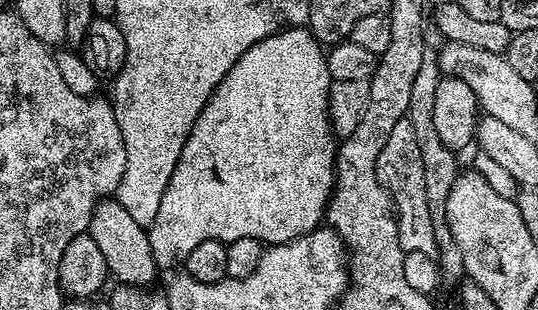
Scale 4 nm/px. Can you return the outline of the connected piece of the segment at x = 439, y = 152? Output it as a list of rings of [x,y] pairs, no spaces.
[[[432,49],[425,50],[422,66],[414,77],[406,117],[410,121],[410,125],[414,125],[414,133],[418,136],[418,150],[422,156],[422,173],[426,180],[426,205],[430,205],[430,221],[434,225],[434,241],[436,242],[440,274],[454,285],[465,278],[464,262],[462,253],[454,241],[454,235],[450,233],[450,225],[446,221],[446,201],[450,198],[450,189],[454,187],[454,181],[462,173],[462,167],[456,164],[457,152],[446,149],[446,145],[442,145],[438,133],[434,130],[434,97],[441,77],[437,52]]]

